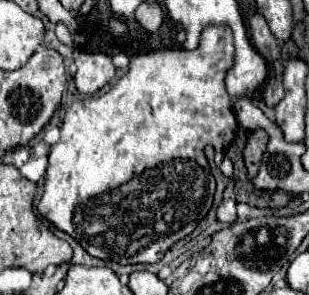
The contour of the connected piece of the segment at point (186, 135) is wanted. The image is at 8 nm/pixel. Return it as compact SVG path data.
M212 25L206 27L202 31L200 37L200 45L192 51L186 49L160 49L160 51L152 51L152 53L142 53L130 59L128 65L128 73L124 77L118 79L118 83L104 95L92 97L92 99L82 99L82 101L74 101L68 109L66 109L66 117L64 123L60 127L62 131L62 139L52 145L50 149L50 157L48 157L48 169L46 169L46 183L44 183L44 193L38 201L38 211L50 221L54 223L58 229L62 229L64 233L72 235L90 255L104 259L104 261L114 261L120 265L132 265L132 263L158 263L164 253L180 239L184 239L186 235L190 235L196 225L206 217L206 213L212 207L212 199L214 199L214 189L216 189L216 181L210 173L208 167L208 159L204 155L204 147L212 145L218 151L226 151L230 141L236 135L236 115L230 107L230 95L226 91L226 73L230 71L230 67L234 65L234 39L232 39L232 29L224 27L224 25Z

